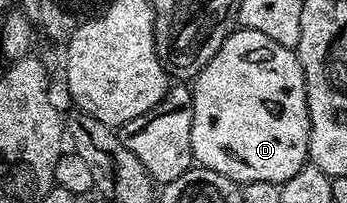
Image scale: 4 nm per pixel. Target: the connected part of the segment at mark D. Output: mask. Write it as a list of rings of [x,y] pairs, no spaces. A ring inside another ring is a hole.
[[[246,29],[232,31],[221,49],[217,49],[215,56],[195,76],[191,100],[191,157],[198,166],[213,169],[213,173],[221,173],[240,185],[253,181],[273,181],[282,185],[308,162],[311,122],[303,66],[292,48],[269,41],[265,33]]]

